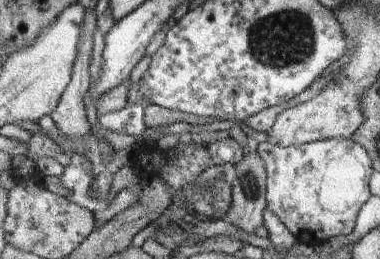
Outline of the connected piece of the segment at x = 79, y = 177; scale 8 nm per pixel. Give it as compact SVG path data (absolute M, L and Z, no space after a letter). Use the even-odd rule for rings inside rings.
M73 157L68 166L64 167L64 173L61 175L61 185L70 191L71 196L68 196L69 201L74 201L89 211L105 210L114 201L117 194L106 201L101 198L90 198L90 185L98 171L98 168L93 166L93 163L86 161L84 163L80 158Z

